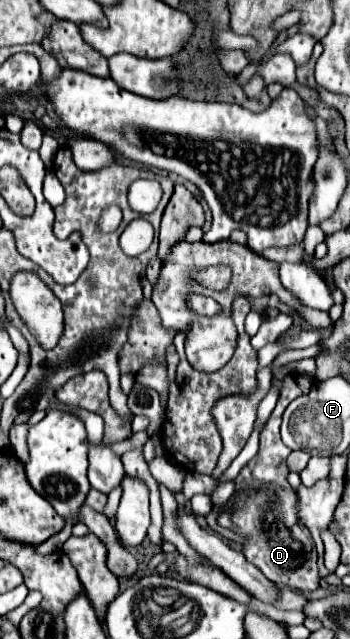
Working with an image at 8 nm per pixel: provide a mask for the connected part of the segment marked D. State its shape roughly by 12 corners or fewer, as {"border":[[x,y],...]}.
{"border":[[285,378],[259,454],[235,478],[221,526],[275,584],[319,586],[317,550],[297,518],[279,426],[307,394]]}

